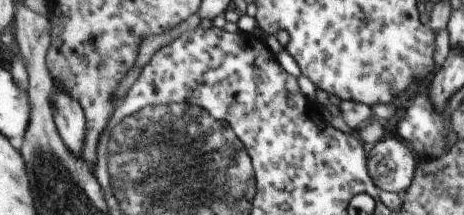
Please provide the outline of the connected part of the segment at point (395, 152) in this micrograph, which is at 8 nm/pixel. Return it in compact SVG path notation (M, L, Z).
M383 139L367 150L367 169L379 189L401 193L411 185L415 169L415 157L399 139Z

